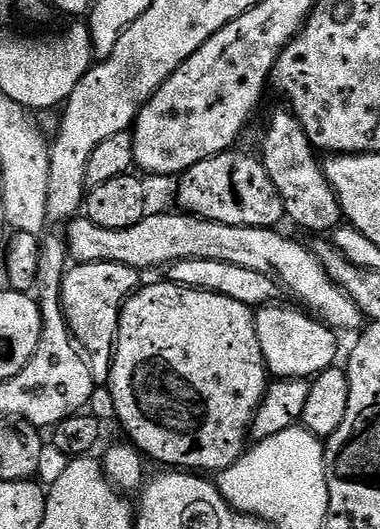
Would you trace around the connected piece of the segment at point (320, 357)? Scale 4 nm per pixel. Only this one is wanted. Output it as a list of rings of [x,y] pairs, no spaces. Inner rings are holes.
[[[278,306],[257,308],[254,316],[257,340],[260,341],[269,374],[283,379],[311,379],[333,366],[338,361],[337,332],[317,318],[298,312],[297,306]]]

